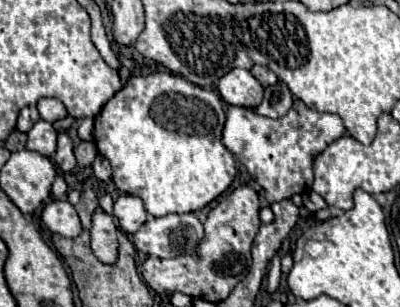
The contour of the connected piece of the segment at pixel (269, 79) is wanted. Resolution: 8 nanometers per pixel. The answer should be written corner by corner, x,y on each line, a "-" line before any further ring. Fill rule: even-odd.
254,65
254,67
250,69
250,73
252,73
264,87
274,85
274,83
278,81
278,77
276,77
268,67
264,67
264,65

